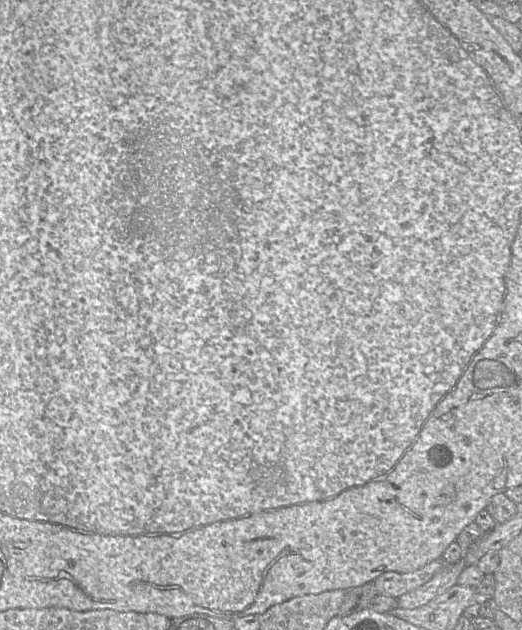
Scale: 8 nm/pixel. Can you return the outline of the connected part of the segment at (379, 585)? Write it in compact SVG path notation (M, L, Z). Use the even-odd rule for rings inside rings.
M440 558L413 572L388 571L378 576L373 584L377 595L388 595L397 599L428 582L444 565L442 558Z

